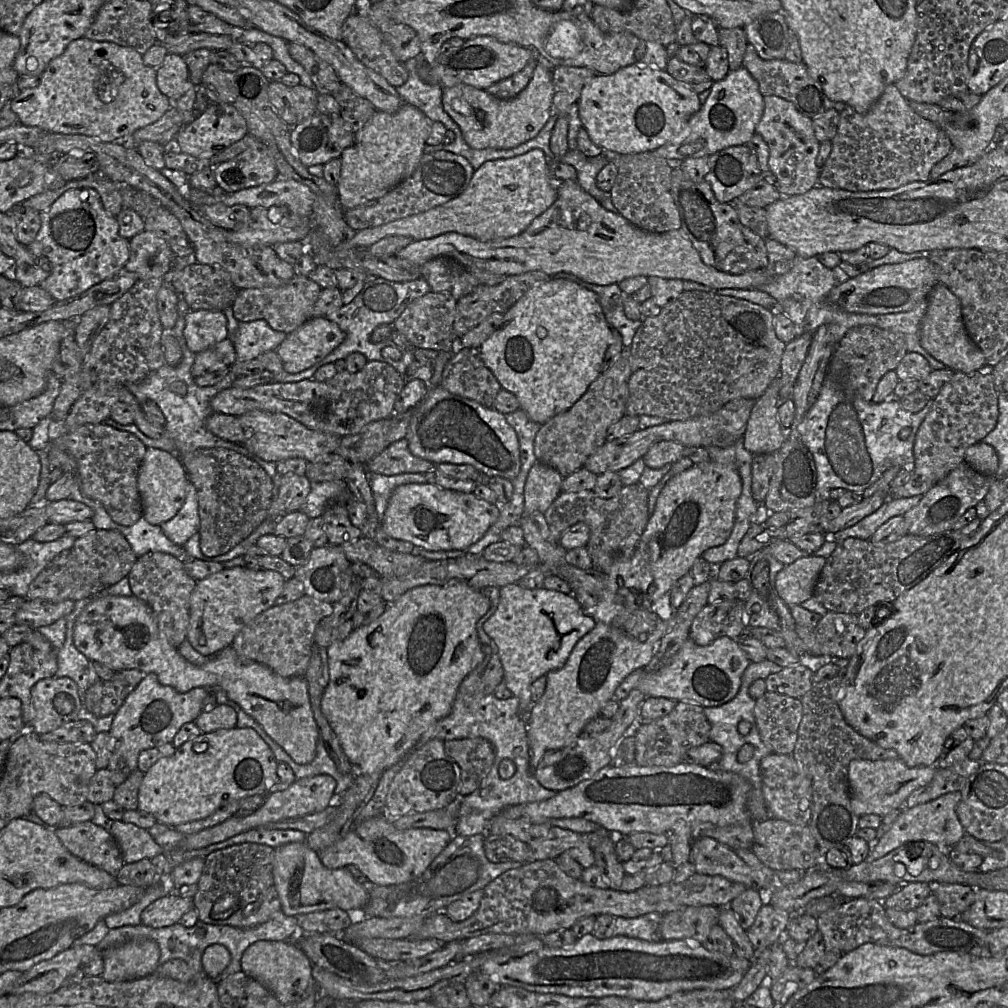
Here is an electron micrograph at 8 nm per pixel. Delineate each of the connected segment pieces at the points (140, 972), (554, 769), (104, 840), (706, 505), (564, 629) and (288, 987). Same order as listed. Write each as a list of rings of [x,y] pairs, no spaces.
[[[153,940],[130,941],[102,952],[103,972],[100,977],[106,982],[123,982],[139,979],[155,973],[159,966],[160,949]]]
[[[632,690],[626,698],[618,701],[619,708],[611,718],[611,725],[605,731],[597,734],[582,734],[570,746],[546,751],[546,755],[533,770],[536,780],[546,789],[558,792],[591,778],[600,769],[609,765],[615,747],[640,722],[640,709],[645,698],[641,691]]]
[[[91,821],[58,826],[54,834],[72,855],[115,876],[124,862],[113,836]]]
[[[712,460],[699,464],[693,464],[691,468],[676,474],[665,484],[657,498],[653,512],[649,515],[648,522],[637,545],[638,551],[644,551],[648,555],[648,564],[652,576],[651,585],[647,590],[647,599],[652,603],[652,606],[647,610],[653,610],[656,612],[657,608],[661,607],[664,603],[669,604],[669,592],[676,581],[691,571],[693,564],[699,557],[702,556],[704,551],[712,547],[720,546],[726,542],[734,524],[737,503],[741,492],[742,482],[736,466],[734,464],[724,464]]]
[[[519,583],[499,589],[499,603],[494,614],[483,624],[483,630],[497,647],[504,681],[519,700],[519,715],[524,723],[533,706],[531,686],[548,672],[563,667],[577,642],[595,627],[593,618],[585,614],[573,595],[545,587],[527,589]]]
[[[257,941],[250,945],[241,957],[241,972],[247,977],[264,985],[282,1005],[299,1002],[305,995],[312,978],[312,963],[303,950],[292,941]]]

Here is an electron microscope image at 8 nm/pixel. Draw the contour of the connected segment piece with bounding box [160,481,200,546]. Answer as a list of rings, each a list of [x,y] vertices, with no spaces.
[[[188,481],[183,503],[177,514],[160,525],[164,535],[173,543],[184,546],[198,532],[200,524],[198,500],[194,485]]]

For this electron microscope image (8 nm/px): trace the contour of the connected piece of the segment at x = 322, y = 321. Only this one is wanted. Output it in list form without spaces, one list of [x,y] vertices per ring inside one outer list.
[[[310,317],[299,328],[287,334],[276,349],[288,373],[301,372],[321,361],[345,339],[346,334],[326,317]]]

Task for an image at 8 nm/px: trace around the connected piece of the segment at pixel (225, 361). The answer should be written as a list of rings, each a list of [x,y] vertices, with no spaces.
[[[226,338],[195,354],[191,374],[196,378],[222,368],[230,368],[235,360],[236,353],[233,343]]]

